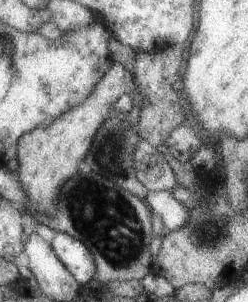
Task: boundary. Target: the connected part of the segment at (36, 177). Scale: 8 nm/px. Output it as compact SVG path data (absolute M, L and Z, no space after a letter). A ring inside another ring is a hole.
M112 61L104 72L99 83L87 95L83 103L55 117L49 125L39 125L33 131L24 133L17 140L16 159L18 163L17 179L29 201L31 211L39 211L45 215L55 215L55 205L59 199L59 187L71 179L78 170L78 163L91 147L91 141L99 125L109 117L113 103L120 95L131 91L134 86L132 73L121 63Z

